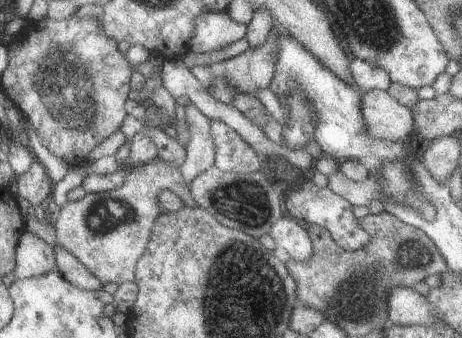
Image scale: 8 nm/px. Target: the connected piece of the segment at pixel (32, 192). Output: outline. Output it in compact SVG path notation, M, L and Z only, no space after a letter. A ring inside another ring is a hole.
M38 161L28 169L27 173L21 174L16 179L16 197L19 201L28 201L36 208L54 190L54 184L48 177L46 169Z

